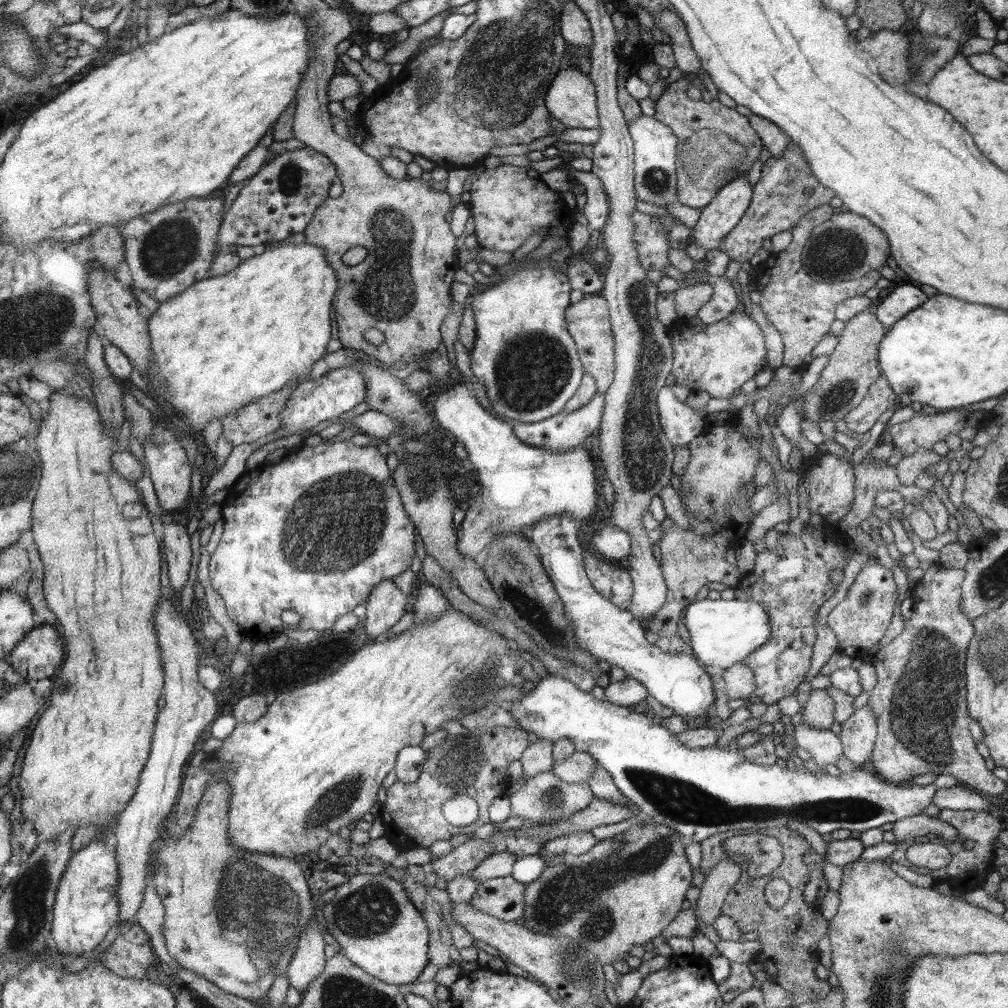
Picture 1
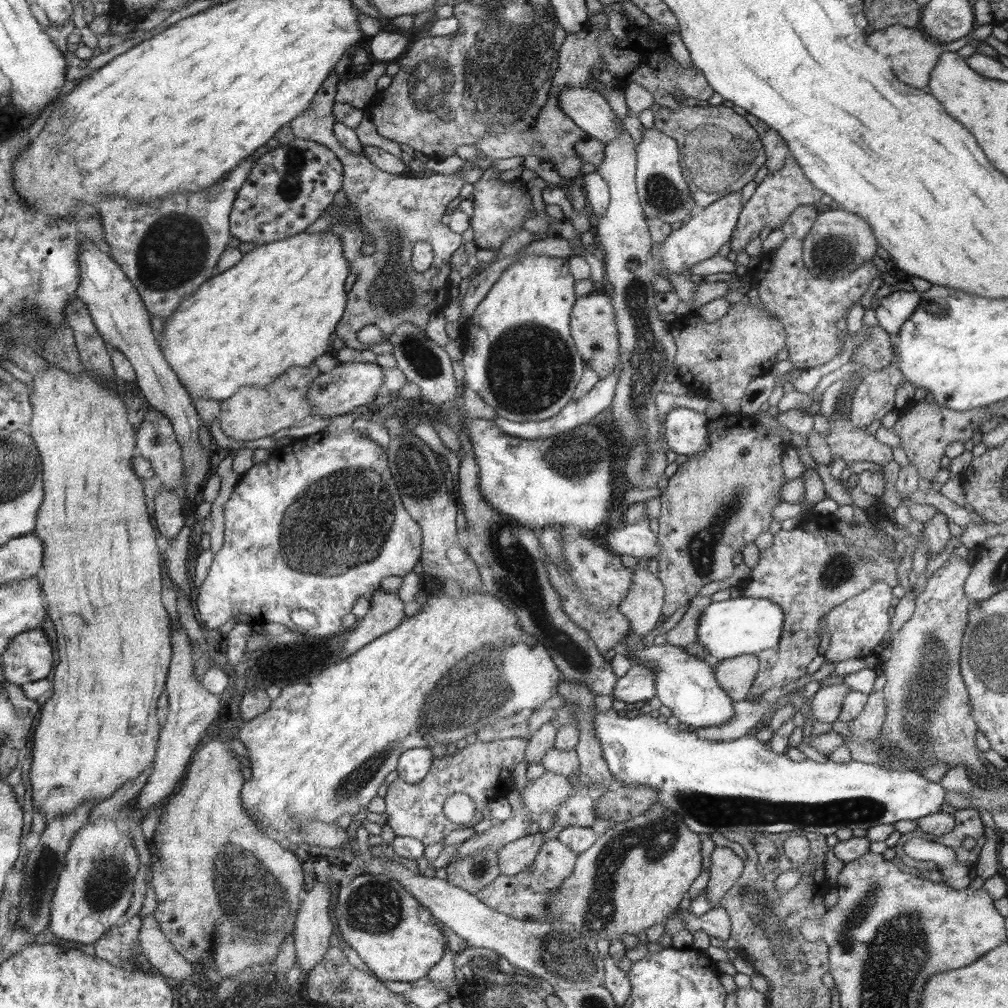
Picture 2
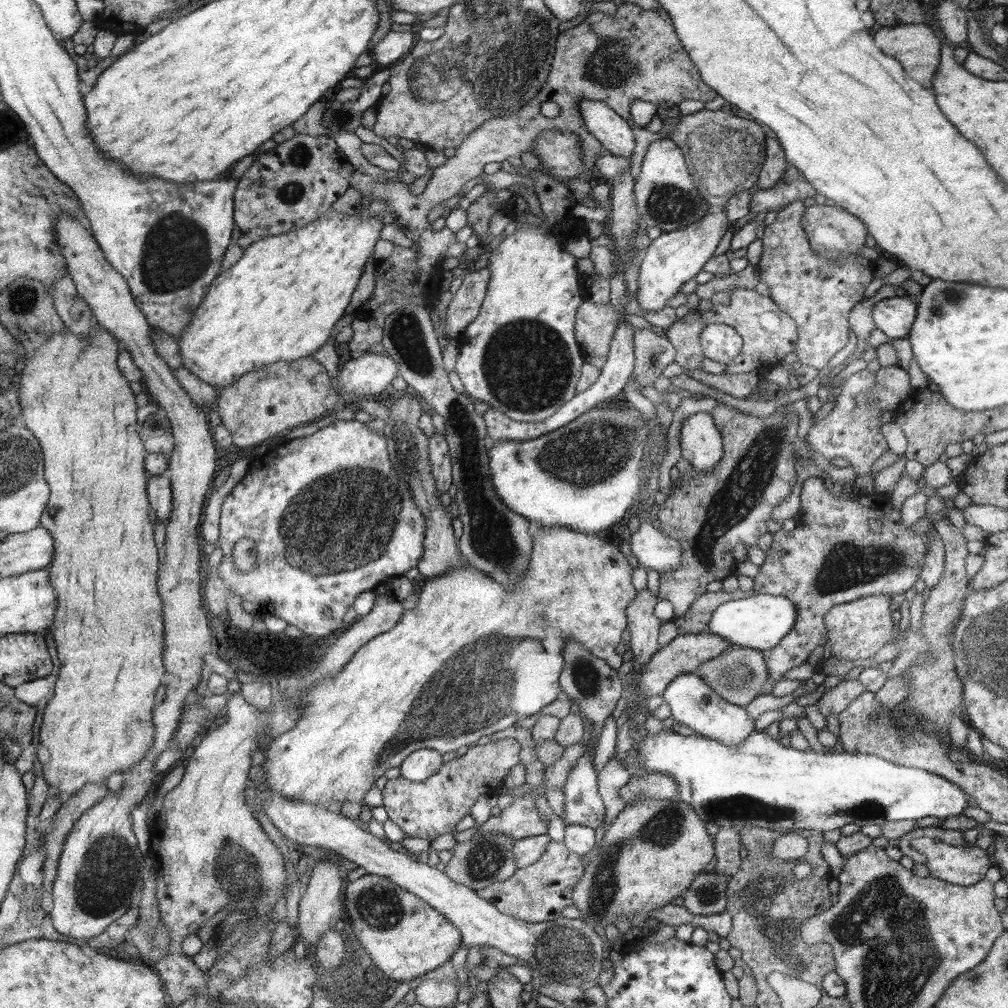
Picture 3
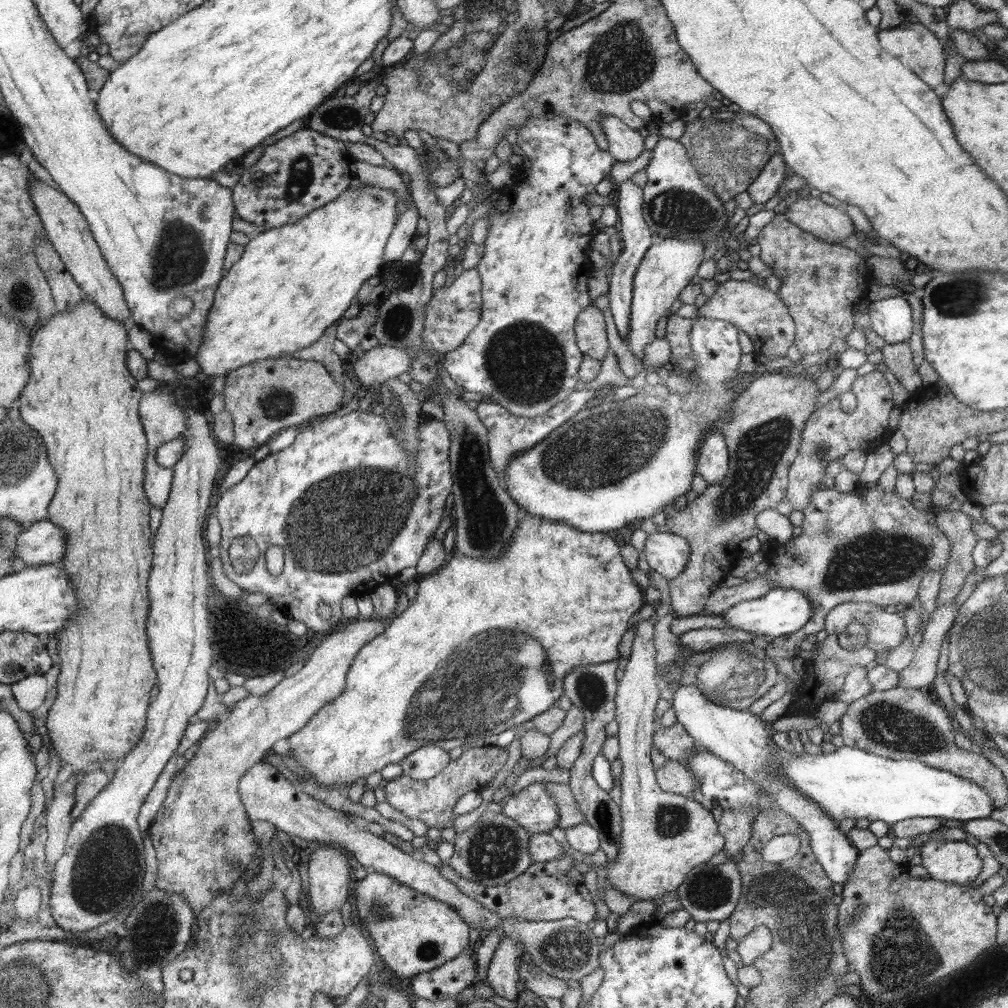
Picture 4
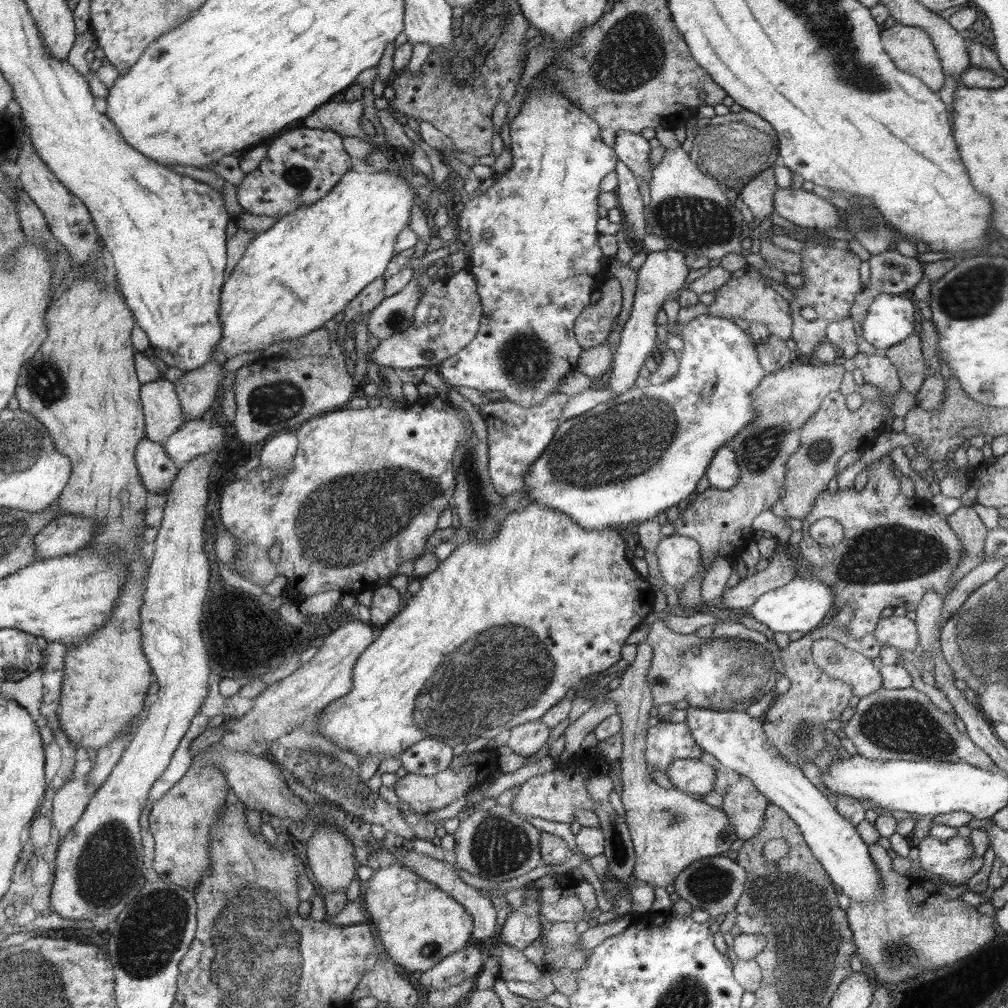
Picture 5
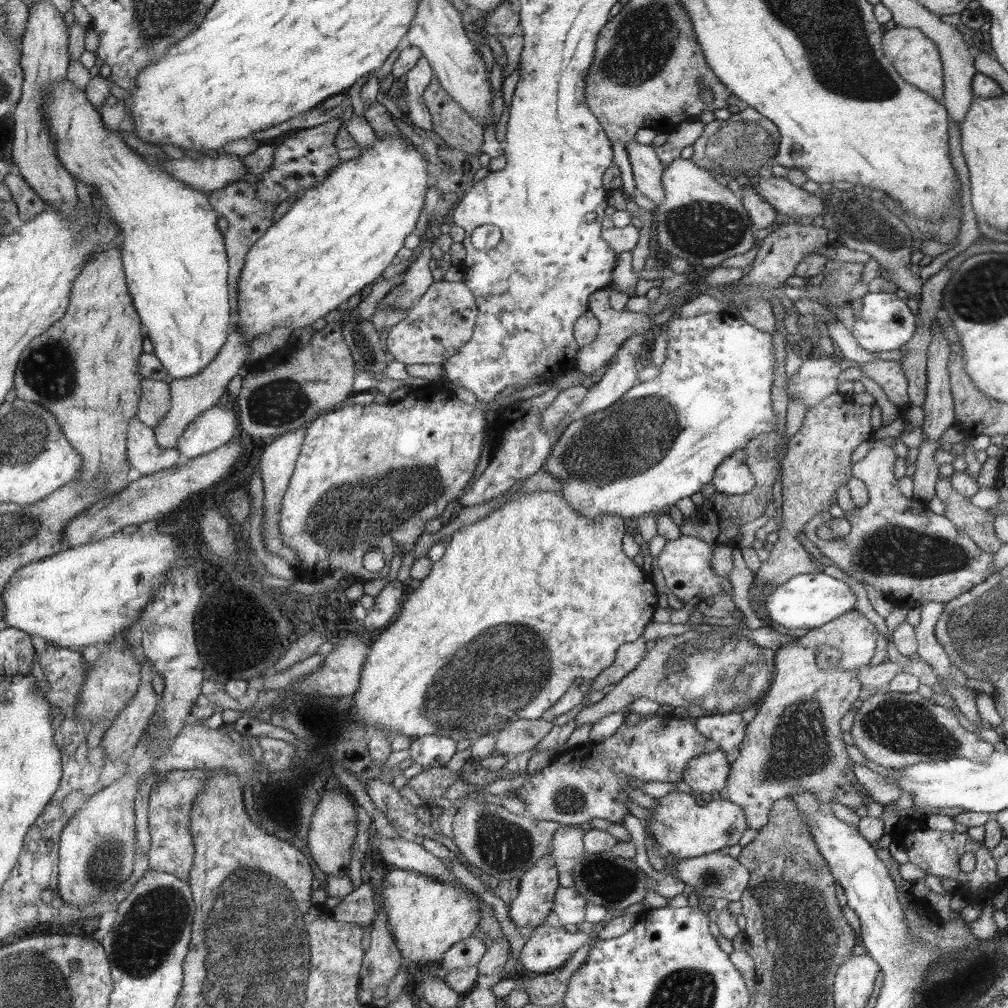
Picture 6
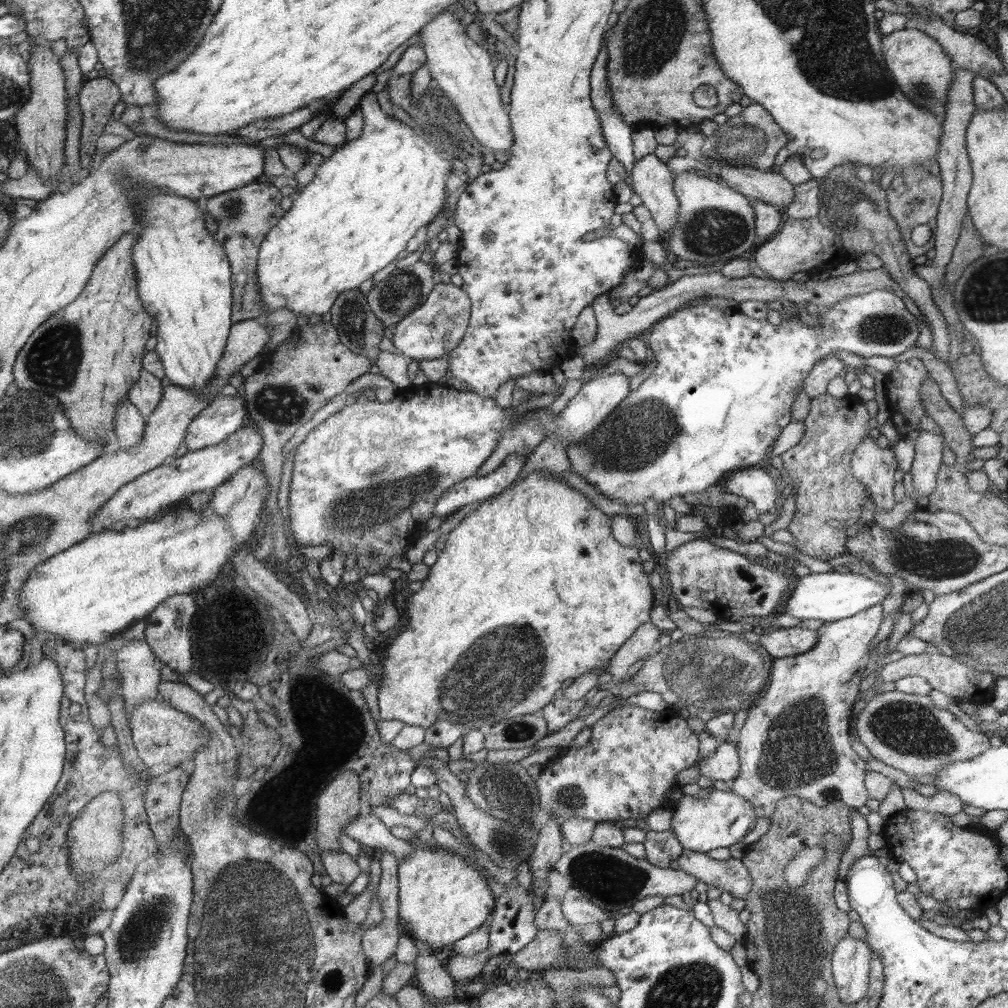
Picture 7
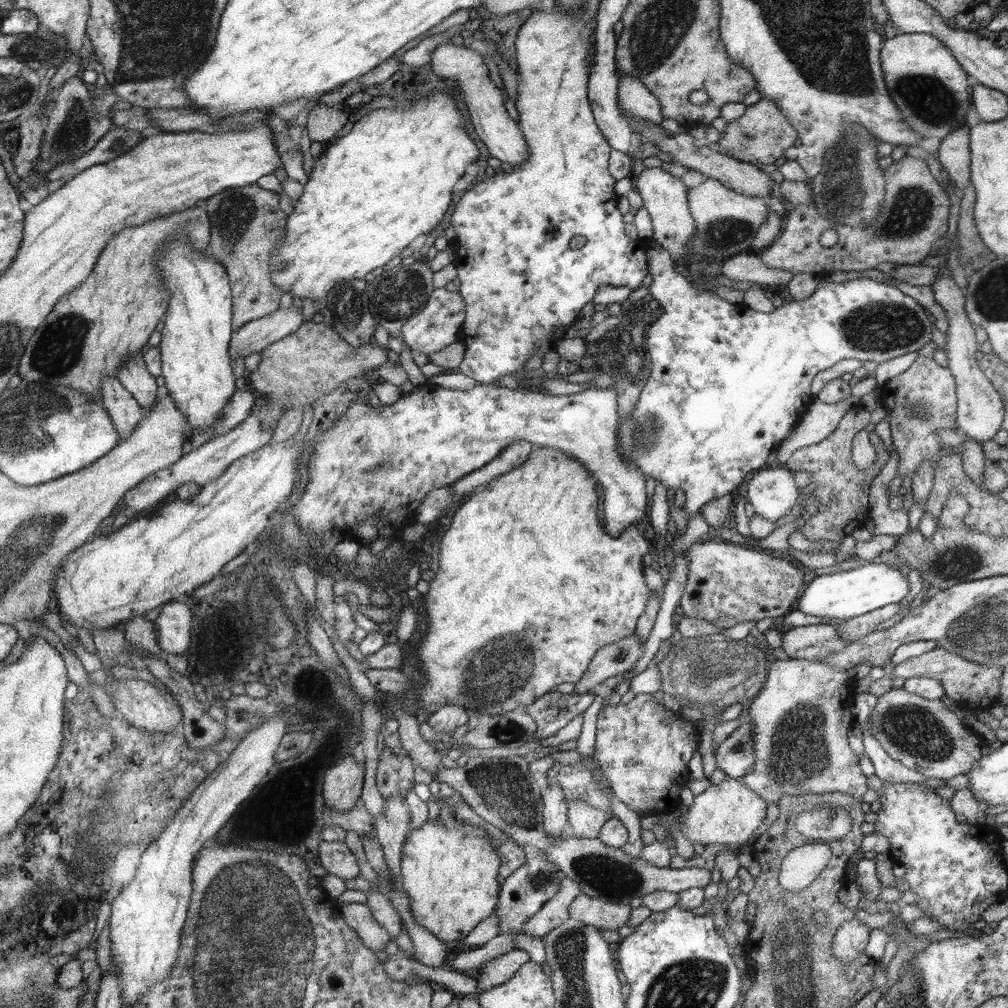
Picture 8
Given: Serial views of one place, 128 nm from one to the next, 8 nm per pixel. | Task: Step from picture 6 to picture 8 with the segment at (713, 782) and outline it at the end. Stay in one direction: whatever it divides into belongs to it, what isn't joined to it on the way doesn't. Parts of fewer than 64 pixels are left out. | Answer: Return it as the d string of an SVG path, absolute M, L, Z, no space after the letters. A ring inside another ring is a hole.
M744 721L715 749L717 768L734 779L742 779L756 762L752 723Z

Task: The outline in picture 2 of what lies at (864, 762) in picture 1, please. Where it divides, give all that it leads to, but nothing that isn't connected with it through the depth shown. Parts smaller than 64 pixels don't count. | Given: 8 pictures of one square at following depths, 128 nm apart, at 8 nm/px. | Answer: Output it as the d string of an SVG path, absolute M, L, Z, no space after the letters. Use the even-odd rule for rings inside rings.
M881 690L872 692L867 700L867 706L858 719L851 723L836 720L832 723L832 731L840 733L842 737L852 733L858 737L860 743L864 743L866 739L880 739L885 716L886 708Z

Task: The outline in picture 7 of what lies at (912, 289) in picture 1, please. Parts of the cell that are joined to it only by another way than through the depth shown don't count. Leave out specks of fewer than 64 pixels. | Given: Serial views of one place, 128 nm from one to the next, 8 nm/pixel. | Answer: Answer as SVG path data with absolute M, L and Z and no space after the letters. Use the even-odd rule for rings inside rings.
M885 289L872 290L864 294L844 298L834 306L828 306L824 310L820 309L818 319L820 321L818 322L818 330L814 330L812 326L804 324L797 314L791 316L783 312L782 322L778 326L772 326L767 320L756 320L754 317L743 314L736 307L716 308L708 304L691 303L683 309L675 311L671 316L660 320L646 332L644 337L650 356L656 358L657 366L654 368L654 372L648 376L647 380L644 380L638 390L632 391L622 403L619 403L619 406L604 420L603 424L596 428L593 436L588 441L580 445L566 447L568 458L572 463L570 471L574 471L582 478L585 478L589 484L594 485L598 492L604 496L612 500L618 500L626 505L644 504L646 499L651 497L657 502L668 503L670 498L674 496L682 497L688 493L704 492L704 490L708 490L712 486L721 486L728 474L738 470L738 468L742 470L742 468L750 468L750 466L756 467L758 462L762 462L766 458L768 446L778 438L782 428L792 420L792 402L796 400L798 390L803 390L804 382L808 374L813 372L816 364L832 355L836 355L838 351L846 351L849 354L852 352L852 354L862 356L864 359L871 358L871 356L895 358L902 354L906 348L910 350L910 346L917 346L916 340L920 336L916 316L906 308L906 304L904 304L904 300L900 296L896 296L896 294L892 294L891 291Z

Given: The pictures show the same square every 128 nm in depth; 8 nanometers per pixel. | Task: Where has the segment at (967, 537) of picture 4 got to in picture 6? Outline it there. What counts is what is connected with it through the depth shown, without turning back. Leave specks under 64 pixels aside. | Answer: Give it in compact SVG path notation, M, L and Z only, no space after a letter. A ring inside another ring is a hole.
M950 476L938 479L935 492L935 496L946 506L944 515L949 517L956 527L968 533L976 545L988 553L995 553L1003 545L994 533L994 520L997 516L990 509L976 507L970 497L954 491Z

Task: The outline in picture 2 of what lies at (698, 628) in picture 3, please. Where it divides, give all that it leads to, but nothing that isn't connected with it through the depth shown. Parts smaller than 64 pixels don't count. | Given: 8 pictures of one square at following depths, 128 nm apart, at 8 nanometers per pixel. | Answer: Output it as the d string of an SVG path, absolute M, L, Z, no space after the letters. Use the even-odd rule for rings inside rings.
M696 595L680 613L680 621L666 632L666 643L686 649L698 640L698 620L712 602L706 595Z

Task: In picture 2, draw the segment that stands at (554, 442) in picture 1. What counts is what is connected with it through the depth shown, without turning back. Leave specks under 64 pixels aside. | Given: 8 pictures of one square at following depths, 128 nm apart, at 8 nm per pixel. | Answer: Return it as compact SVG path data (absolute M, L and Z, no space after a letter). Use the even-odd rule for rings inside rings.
M620 361L615 365L615 370L612 370L611 374L608 374L607 378L602 378L599 382L590 390L590 392L584 394L584 396L576 399L573 398L558 415L553 416L548 420L530 421L530 422L516 422L508 420L498 416L494 418L495 424L499 426L500 430L507 433L509 436L519 437L522 440L545 440L546 438L555 438L556 436L564 436L566 432L573 430L580 425L584 425L592 418L596 418L600 412L604 412L612 400L615 398L616 388L619 385L619 377L623 372L622 364Z

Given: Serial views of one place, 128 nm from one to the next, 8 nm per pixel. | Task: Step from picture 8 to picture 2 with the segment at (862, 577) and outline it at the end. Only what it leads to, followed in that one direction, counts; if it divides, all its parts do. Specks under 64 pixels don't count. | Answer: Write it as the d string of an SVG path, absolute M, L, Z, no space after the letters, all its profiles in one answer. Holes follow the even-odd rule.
M740 596L712 601L698 620L698 640L713 658L722 661L738 655L758 655L762 651L778 650L782 639L784 611L775 601Z

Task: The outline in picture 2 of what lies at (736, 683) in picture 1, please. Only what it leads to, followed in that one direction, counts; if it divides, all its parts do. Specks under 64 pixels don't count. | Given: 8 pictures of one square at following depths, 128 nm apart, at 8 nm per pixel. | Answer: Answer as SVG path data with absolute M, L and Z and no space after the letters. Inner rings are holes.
M738 655L736 658L724 659L718 661L714 668L719 684L733 701L750 699L751 688L759 674L757 655Z

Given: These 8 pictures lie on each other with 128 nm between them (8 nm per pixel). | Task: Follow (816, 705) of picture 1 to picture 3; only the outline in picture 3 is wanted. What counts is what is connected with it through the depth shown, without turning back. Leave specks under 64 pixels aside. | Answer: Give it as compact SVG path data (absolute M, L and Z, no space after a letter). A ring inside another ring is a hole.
M844 679L825 692L816 702L818 710L826 718L832 713L840 714L856 697L864 692L864 685L856 679Z

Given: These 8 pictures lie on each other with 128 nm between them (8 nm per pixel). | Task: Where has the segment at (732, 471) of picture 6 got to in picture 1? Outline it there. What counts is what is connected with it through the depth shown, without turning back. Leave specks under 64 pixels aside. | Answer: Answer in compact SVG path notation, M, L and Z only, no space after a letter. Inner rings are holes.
M670 387L660 390L658 409L663 432L676 447L689 447L706 426L704 414L681 402Z

